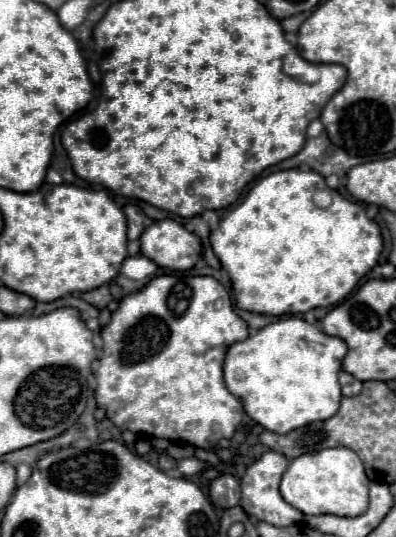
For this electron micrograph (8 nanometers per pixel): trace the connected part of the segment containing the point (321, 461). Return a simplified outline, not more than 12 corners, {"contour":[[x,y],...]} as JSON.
{"contour":[[334,447],[292,459],[280,493],[304,515],[358,517],[370,479]]}

